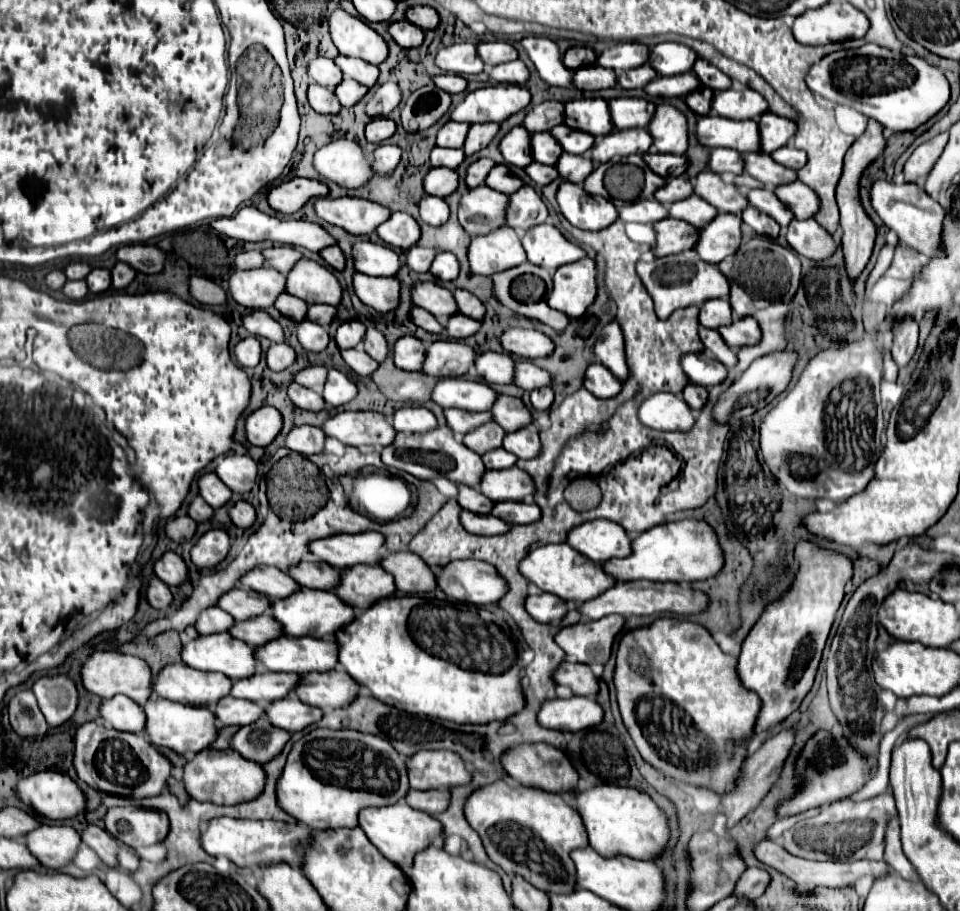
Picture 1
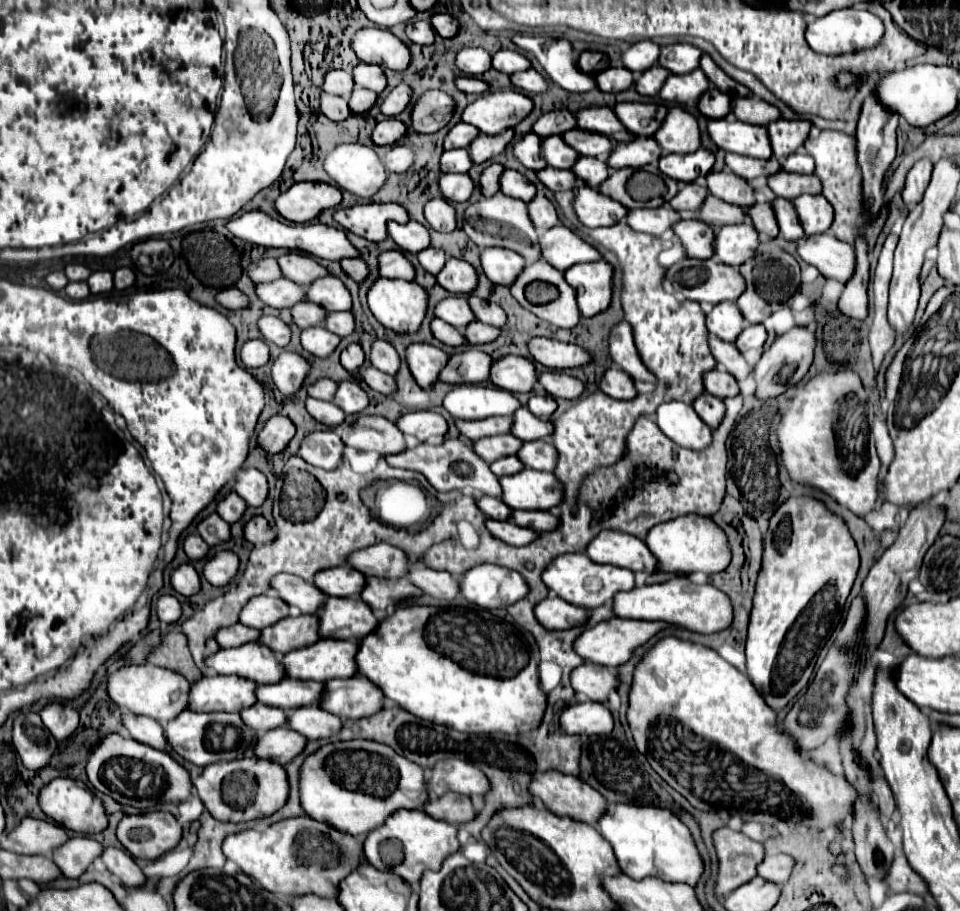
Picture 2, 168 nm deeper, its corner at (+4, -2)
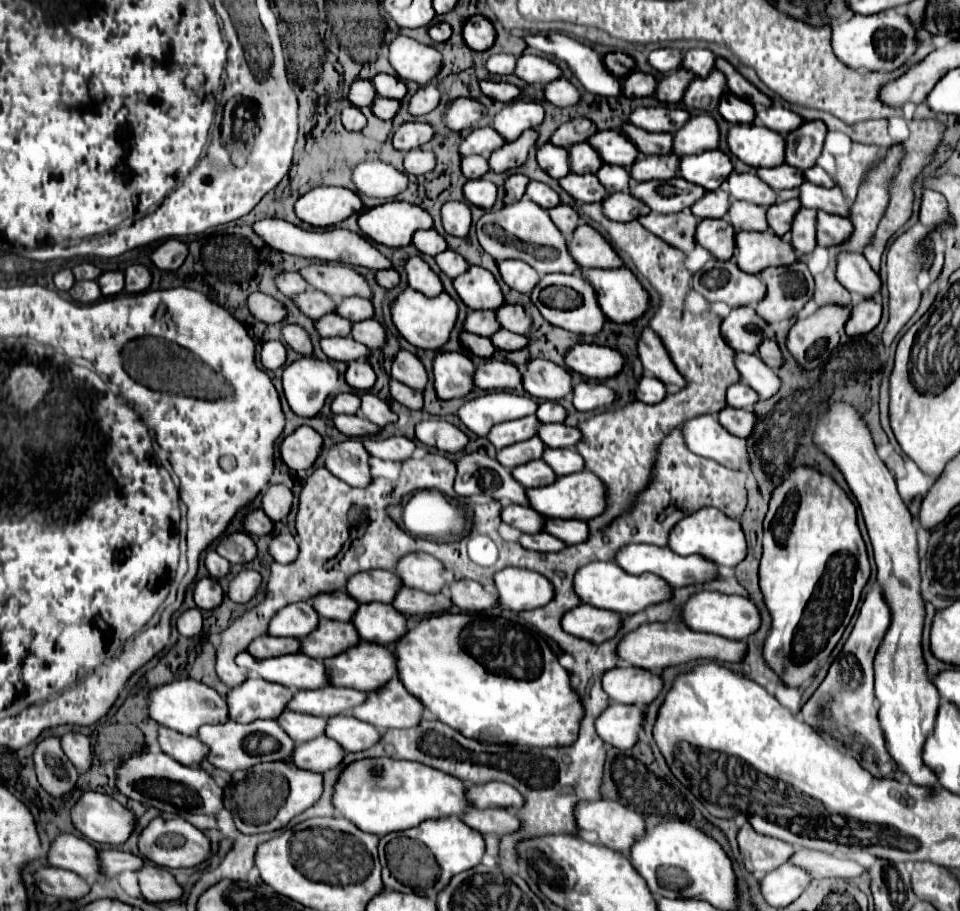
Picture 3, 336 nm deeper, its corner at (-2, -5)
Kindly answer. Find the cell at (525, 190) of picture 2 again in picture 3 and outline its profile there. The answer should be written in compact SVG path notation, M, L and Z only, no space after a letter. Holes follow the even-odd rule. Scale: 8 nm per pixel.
M529 182L529 186L527 186L527 196L533 200L533 202L537 202L539 206L543 206L543 208L555 208L557 204L561 204L561 200L559 200L559 196L557 196L557 192L555 190L551 190L547 184L543 184L543 182Z

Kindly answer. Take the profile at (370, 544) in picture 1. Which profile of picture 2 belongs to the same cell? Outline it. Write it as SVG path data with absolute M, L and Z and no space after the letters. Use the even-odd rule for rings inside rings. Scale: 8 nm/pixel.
M375 543L375 545L369 545L365 549L359 549L355 553L349 553L347 555L347 565L351 565L353 569L357 569L359 573L363 573L365 577L385 577L385 579L397 579L397 577L403 577L407 573L407 557L401 549L389 545L389 543Z

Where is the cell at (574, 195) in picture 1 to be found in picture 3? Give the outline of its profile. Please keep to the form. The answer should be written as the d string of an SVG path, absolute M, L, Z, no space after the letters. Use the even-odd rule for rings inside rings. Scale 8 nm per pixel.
M629 192L611 194L603 202L603 208L605 208L607 218L617 220L617 222L629 222L629 220L635 220L643 214L649 214L649 206L641 204L641 200L633 198Z

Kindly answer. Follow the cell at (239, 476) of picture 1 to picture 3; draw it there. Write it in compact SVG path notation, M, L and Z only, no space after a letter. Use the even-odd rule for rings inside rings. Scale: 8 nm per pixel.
M273 484L273 486L265 488L263 510L271 520L279 522L279 520L287 518L287 514L291 512L291 506L293 506L293 492L287 486Z

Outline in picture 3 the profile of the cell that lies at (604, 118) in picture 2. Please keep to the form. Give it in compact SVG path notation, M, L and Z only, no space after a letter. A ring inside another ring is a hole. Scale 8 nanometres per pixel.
M625 124L623 132L639 148L639 152L645 156L651 156L657 152L673 152L673 140L671 140L673 136L671 134L645 132L641 128L635 128L633 124Z

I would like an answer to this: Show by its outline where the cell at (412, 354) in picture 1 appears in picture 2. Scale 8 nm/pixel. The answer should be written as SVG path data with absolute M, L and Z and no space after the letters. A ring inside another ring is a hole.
M411 343L407 347L409 371L421 387L429 387L433 381L437 381L437 375L445 363L447 363L447 355L433 345Z

